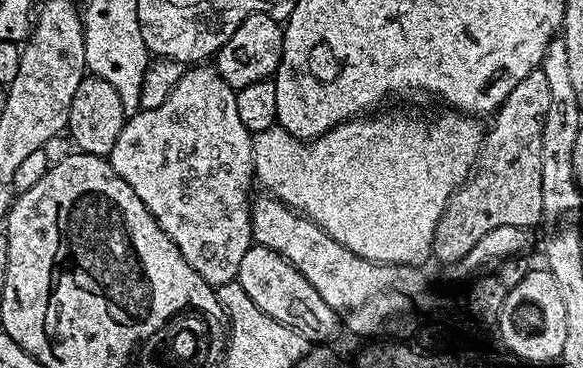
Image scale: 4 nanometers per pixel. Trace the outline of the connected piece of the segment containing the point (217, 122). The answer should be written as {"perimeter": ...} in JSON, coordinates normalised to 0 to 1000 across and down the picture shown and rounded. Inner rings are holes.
{"perimeter":[[[328,177],[271,293],[225,307],[199,372],[185,438],[206,481],[220,489],[220,511],[247,543],[252,576],[292,644],[295,663],[309,674],[309,696],[343,739],[358,777],[372,783],[407,758],[412,704],[432,666],[429,503],[439,495],[436,380],[412,329],[403,245],[376,207],[365,177]]]}

